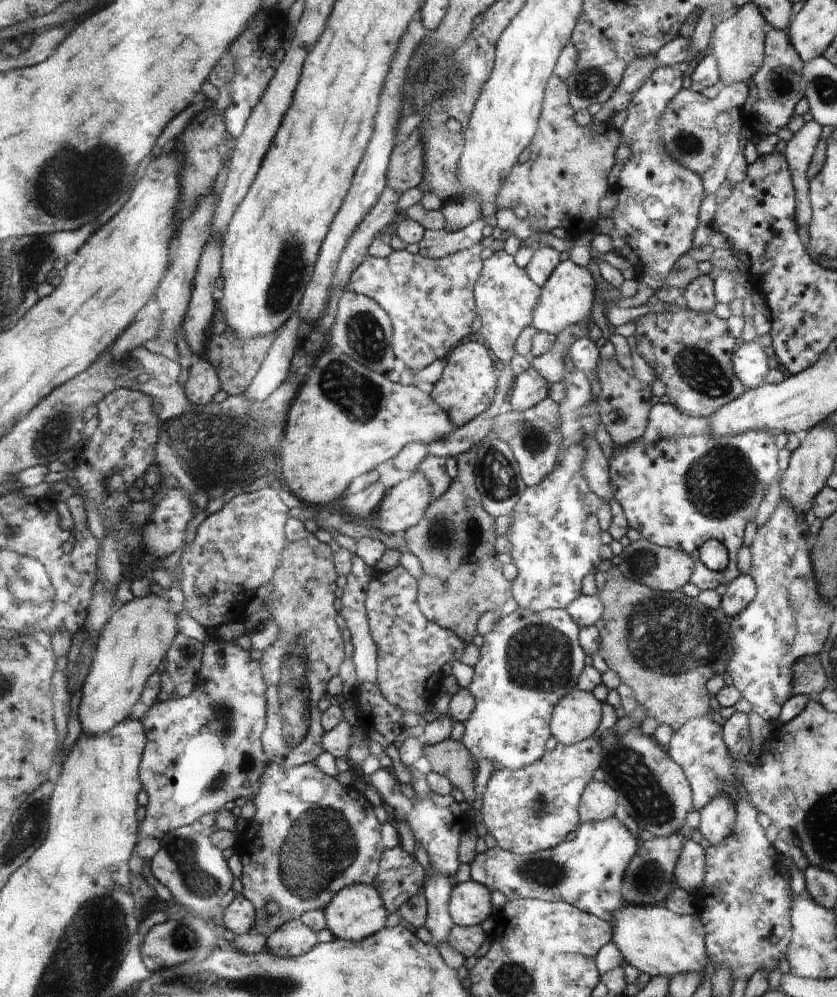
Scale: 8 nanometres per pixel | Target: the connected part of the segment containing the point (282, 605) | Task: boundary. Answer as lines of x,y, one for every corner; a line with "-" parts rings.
289,518
289,544
283,552
283,568
277,572
275,590
273,594
279,596
279,602
275,604
277,620
281,624
281,640
273,644
273,648
267,650
263,664
265,664
265,676
269,676
269,728
263,734
265,752
269,752
271,764
281,764
283,768
293,768
297,764
313,762
323,750
325,750
325,726
321,724
323,714
317,708
317,702
327,694
327,682
339,674
339,666
345,660
343,650
343,636
341,628
337,626
337,608
335,608
335,590
337,590
337,570
335,570
335,552
329,544
323,544
317,540
315,534
311,534
305,524
297,518

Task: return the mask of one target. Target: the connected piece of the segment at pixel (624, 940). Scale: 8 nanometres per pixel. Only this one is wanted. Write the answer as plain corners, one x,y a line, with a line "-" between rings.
623,906
615,914
615,924
613,924
613,944
619,948
623,962
631,964
639,972
649,974
651,978
667,978
671,980
673,976
681,974
703,974
703,968
709,964
709,956
705,950
705,928
697,916
679,916
665,906

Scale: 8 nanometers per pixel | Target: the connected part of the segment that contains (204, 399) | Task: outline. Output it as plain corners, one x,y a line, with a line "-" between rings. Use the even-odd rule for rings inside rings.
193,362
191,378
187,382
187,396
195,406
207,406
213,402
213,396
221,390
217,370
207,362

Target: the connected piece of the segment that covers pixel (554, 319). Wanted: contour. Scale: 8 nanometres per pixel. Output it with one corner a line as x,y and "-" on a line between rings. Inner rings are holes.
565,260
553,272
553,276
549,278
549,282
543,286
541,304
535,310
531,326
537,332
547,332
547,334
559,336
565,328
577,326
577,322
583,322
583,320
589,318
591,300
593,300
593,278
589,276
589,272
585,268
573,264
571,260

